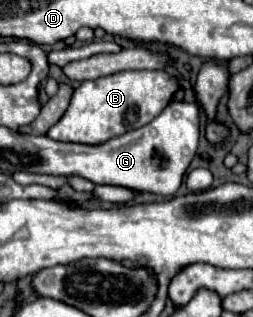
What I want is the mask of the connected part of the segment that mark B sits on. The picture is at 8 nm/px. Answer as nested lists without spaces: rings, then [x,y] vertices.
[[[126,70],[98,80],[86,80],[74,90],[66,114],[48,130],[48,136],[64,142],[102,144],[112,136],[142,128],[154,120],[170,104],[178,88],[178,78],[162,70]]]

